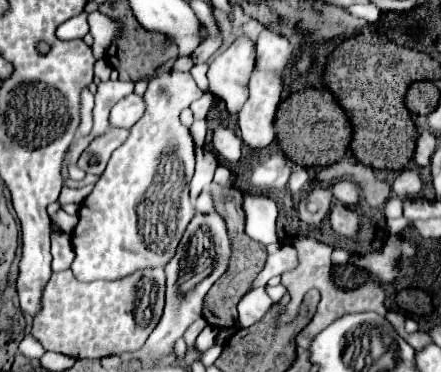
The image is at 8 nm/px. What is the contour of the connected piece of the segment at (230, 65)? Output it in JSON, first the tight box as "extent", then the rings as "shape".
{"extent":[208,35,256,115],"shape":[[[240,35],[224,53],[220,53],[208,71],[210,91],[224,99],[228,113],[238,115],[248,99],[248,81],[256,61],[256,45]]]}

